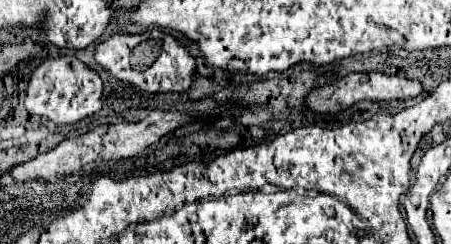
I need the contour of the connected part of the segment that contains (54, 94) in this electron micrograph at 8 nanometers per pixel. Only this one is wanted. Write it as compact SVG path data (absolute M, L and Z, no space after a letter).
M75 56L45 60L31 76L25 106L31 114L45 116L55 124L73 124L101 108L101 78Z

